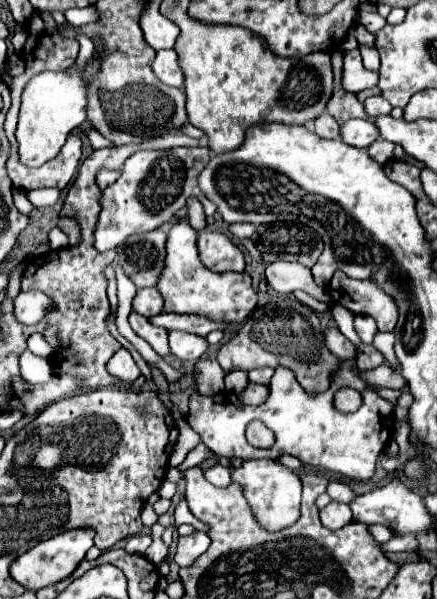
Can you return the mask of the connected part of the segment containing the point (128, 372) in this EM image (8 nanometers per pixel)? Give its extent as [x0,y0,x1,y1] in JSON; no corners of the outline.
[107,348,139,384]

